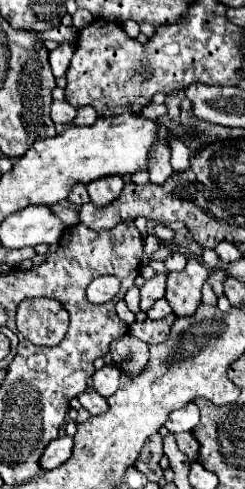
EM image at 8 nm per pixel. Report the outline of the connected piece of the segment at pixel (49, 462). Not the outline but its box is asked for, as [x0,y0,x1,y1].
[40,435,74,471]

